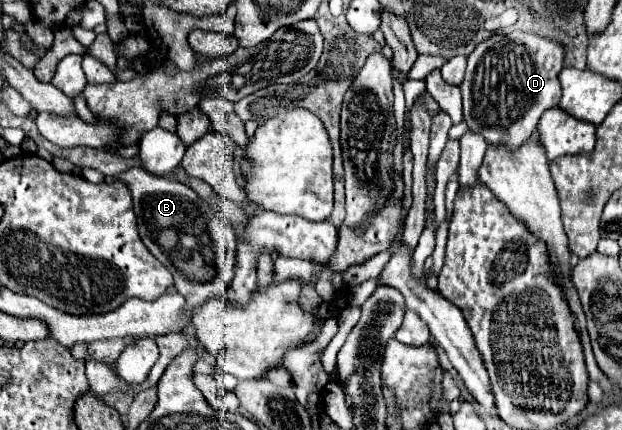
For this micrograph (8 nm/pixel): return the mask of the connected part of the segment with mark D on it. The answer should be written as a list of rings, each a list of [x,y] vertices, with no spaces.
[[[495,32],[477,44],[467,56],[465,78],[459,86],[463,94],[463,116],[469,132],[481,134],[489,146],[503,146],[515,152],[531,140],[539,118],[561,100],[557,74],[563,68],[563,48],[551,38],[527,32]]]

